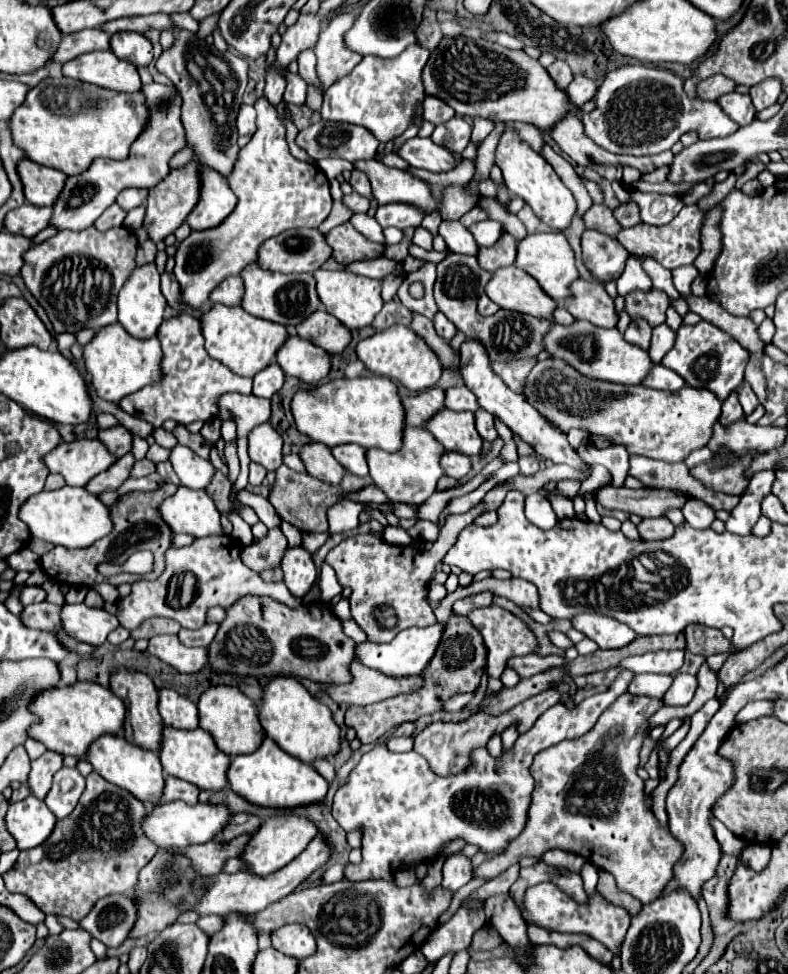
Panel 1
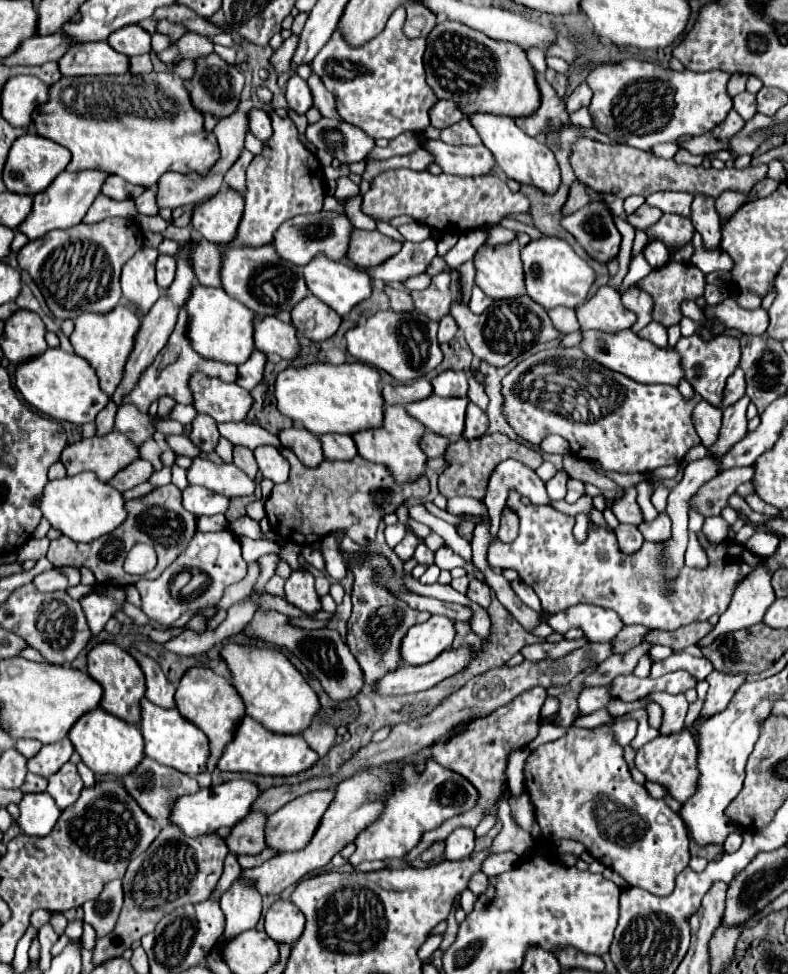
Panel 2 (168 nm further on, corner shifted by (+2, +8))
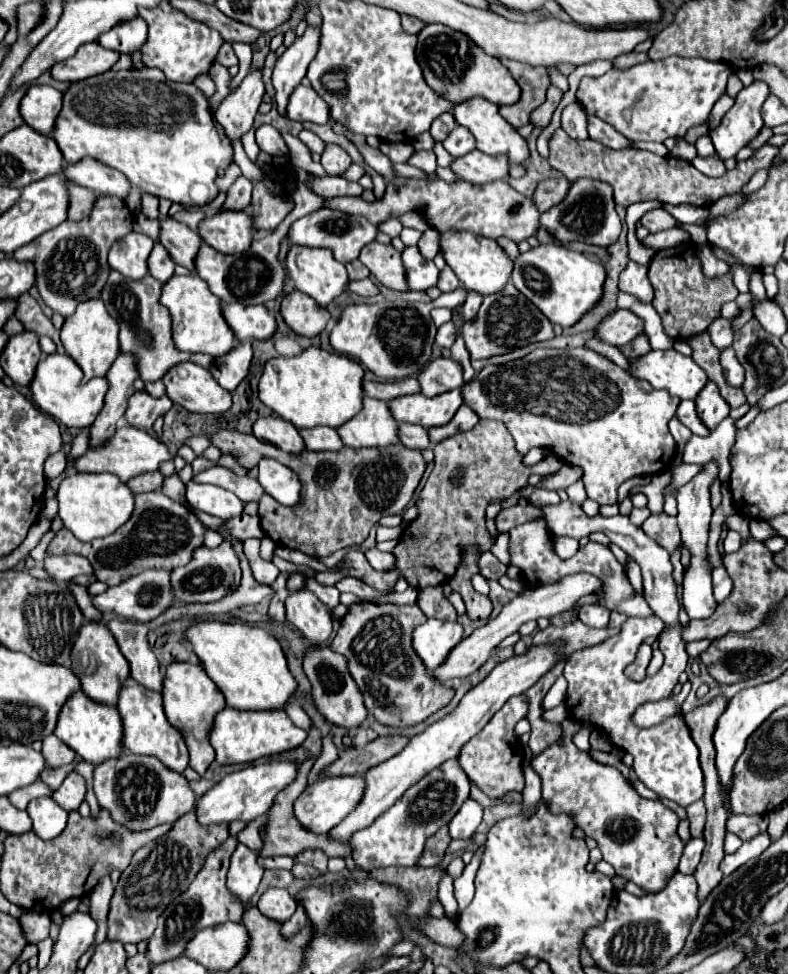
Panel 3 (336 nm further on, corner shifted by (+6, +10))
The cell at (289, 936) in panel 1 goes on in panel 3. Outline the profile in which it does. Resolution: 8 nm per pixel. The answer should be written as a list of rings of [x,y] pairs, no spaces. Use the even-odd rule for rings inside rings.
[[[268,889],[258,901],[258,909],[264,917],[286,923],[296,911],[296,901],[286,889]]]

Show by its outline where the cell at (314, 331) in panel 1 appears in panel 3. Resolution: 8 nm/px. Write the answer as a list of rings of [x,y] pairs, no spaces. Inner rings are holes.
[[[292,291],[284,295],[280,313],[290,329],[302,337],[316,337],[324,331],[330,313],[324,307],[318,307],[308,295],[300,291]]]

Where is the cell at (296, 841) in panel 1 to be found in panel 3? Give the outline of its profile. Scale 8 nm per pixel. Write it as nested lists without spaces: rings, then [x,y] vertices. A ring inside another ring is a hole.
[[[362,775],[356,777],[330,777],[330,779],[322,779],[310,787],[304,789],[304,793],[294,801],[294,817],[296,821],[312,831],[312,833],[328,833],[334,825],[338,825],[354,807],[356,801],[360,801],[364,791],[364,781]]]

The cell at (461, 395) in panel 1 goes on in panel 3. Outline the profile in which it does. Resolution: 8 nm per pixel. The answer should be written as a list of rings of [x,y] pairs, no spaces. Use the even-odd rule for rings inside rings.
[[[438,357],[418,375],[418,381],[426,397],[436,397],[462,387],[462,367],[448,357]]]

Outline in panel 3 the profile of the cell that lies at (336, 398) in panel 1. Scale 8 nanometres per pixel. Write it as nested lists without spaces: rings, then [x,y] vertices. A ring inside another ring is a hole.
[[[308,347],[300,355],[276,357],[266,363],[258,383],[258,397],[278,417],[290,421],[298,429],[318,425],[336,429],[360,413],[364,397],[362,377],[364,369],[358,361],[320,347]]]

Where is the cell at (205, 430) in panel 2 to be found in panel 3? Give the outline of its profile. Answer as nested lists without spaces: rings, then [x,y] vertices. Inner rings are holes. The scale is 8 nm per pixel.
[[[220,429],[210,435],[210,441],[222,453],[234,453],[248,471],[258,465],[260,457],[272,457],[298,473],[302,483],[300,503],[284,507],[264,493],[258,515],[264,535],[278,545],[298,549],[312,557],[326,557],[338,549],[362,545],[382,515],[404,513],[426,469],[422,453],[404,445],[390,445],[386,449],[344,447],[340,453],[304,451],[292,455],[256,439],[252,433],[240,433],[236,429]]]

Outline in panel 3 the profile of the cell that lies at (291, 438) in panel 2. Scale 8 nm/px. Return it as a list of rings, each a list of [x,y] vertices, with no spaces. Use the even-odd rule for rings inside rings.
[[[280,417],[258,419],[252,427],[252,433],[258,439],[272,443],[286,453],[302,453],[306,449],[304,439],[300,437],[300,431],[290,421]]]

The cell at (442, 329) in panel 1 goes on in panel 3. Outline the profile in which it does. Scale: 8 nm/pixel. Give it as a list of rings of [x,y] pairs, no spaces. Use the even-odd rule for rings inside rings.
[[[448,321],[444,323],[442,327],[438,327],[438,333],[436,333],[436,343],[444,349],[450,349],[452,343],[454,343],[454,337],[456,337],[456,329],[454,329],[454,323]]]

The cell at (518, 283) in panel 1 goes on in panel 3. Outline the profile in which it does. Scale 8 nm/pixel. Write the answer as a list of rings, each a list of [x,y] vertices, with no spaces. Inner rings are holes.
[[[460,231],[442,233],[440,249],[444,253],[446,263],[454,269],[456,277],[460,279],[460,283],[470,291],[476,291],[480,295],[492,295],[492,293],[502,291],[504,285],[510,281],[514,261],[494,239],[486,239],[486,237],[480,237],[474,233],[460,233]]]

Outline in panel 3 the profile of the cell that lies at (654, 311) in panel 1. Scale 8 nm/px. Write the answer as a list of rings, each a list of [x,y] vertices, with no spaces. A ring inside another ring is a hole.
[[[692,241],[658,251],[648,265],[648,279],[656,293],[652,305],[662,317],[666,335],[670,335],[676,341],[684,341],[694,333],[704,331],[710,325],[710,321],[718,317],[720,305],[726,301],[734,301],[738,297],[738,289],[734,287],[730,273],[722,279],[704,277]]]

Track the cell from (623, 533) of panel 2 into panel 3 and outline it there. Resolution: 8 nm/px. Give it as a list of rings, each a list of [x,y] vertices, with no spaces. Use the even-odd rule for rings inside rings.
[[[628,555],[628,561],[626,561],[626,567],[628,567],[628,579],[632,583],[632,587],[642,593],[642,575],[640,575],[640,567],[636,565],[636,561]]]

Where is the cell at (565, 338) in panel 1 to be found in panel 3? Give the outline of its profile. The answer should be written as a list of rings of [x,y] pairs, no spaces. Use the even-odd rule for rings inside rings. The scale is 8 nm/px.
[[[652,349],[640,357],[628,357],[628,365],[628,373],[632,377],[646,379],[654,389],[664,389],[678,399],[694,399],[708,381],[708,375],[692,357],[674,349]]]

